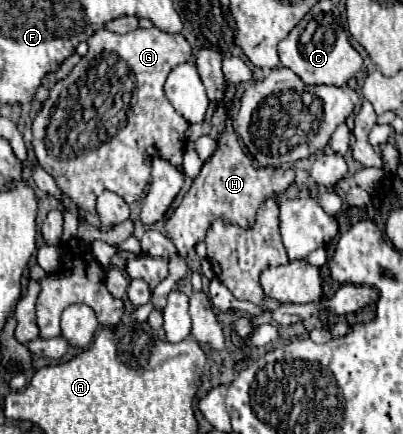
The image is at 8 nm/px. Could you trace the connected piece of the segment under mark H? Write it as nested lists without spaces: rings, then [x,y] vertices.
[[[234,105],[228,107],[228,119],[224,123],[224,131],[216,143],[214,155],[204,163],[200,175],[192,181],[190,191],[182,197],[182,201],[174,209],[174,213],[164,221],[166,237],[174,243],[180,257],[186,257],[188,251],[196,247],[196,243],[204,241],[210,223],[216,219],[224,219],[242,229],[250,229],[254,225],[256,211],[268,199],[282,195],[294,183],[296,173],[292,169],[276,171],[272,167],[256,169],[252,165],[250,155],[246,153],[244,145],[240,145],[238,135],[232,127],[232,107]]]

